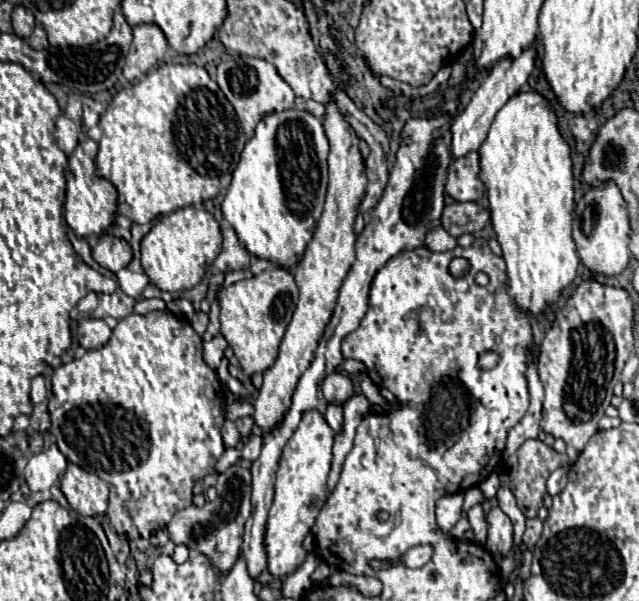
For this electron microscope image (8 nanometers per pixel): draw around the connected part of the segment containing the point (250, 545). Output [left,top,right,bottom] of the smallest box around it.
[241,66,467,578]

